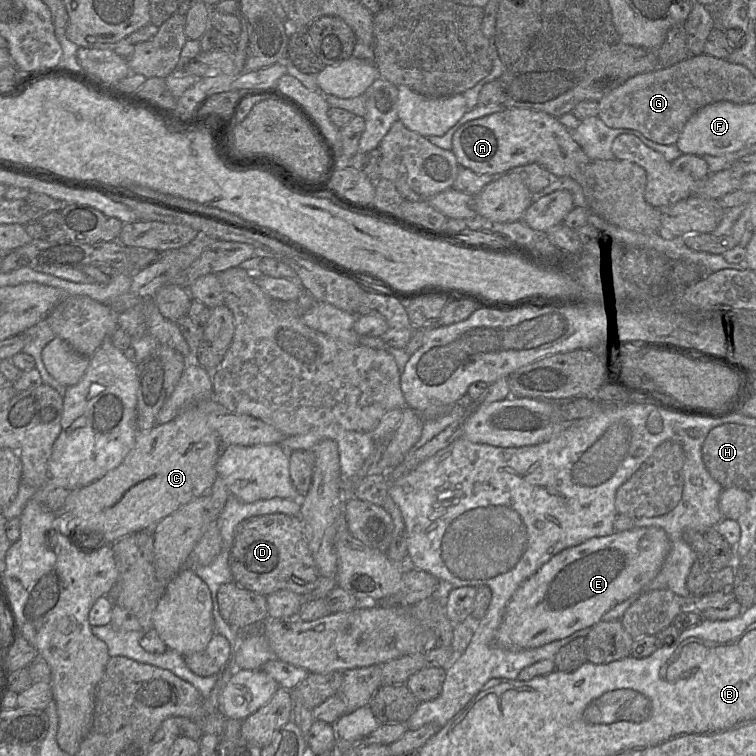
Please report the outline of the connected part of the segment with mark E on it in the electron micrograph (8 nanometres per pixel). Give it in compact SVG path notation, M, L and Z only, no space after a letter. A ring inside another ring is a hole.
M634 527L626 531L591 538L554 555L515 591L495 634L496 646L507 650L538 648L561 640L574 632L593 627L617 604L638 593L661 569L671 544L659 527Z

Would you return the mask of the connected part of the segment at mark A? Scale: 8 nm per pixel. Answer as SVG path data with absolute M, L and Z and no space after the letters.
M507 108L463 124L452 138L453 148L460 166L477 174L500 176L514 167L537 163L546 168L554 177L570 177L582 188L586 198L586 207L590 213L601 217L614 228L625 232L640 234L656 234L661 228L659 208L653 207L645 199L647 184L646 171L639 165L626 160L599 160L589 158L571 136L571 132L563 126L557 117L542 111L526 108Z

